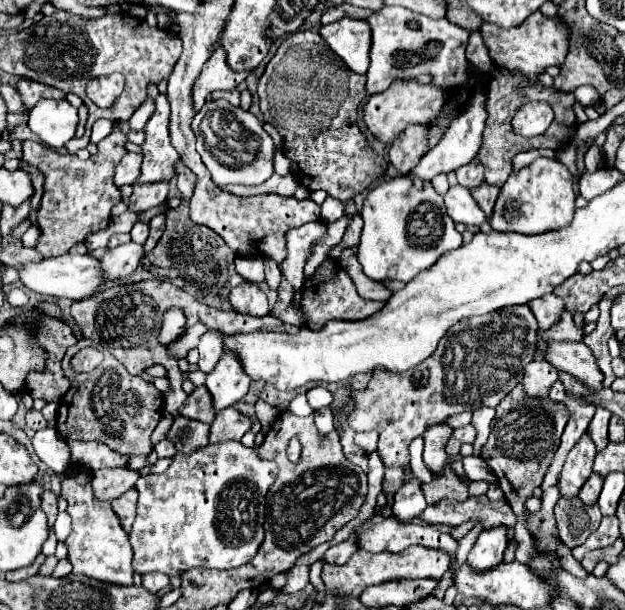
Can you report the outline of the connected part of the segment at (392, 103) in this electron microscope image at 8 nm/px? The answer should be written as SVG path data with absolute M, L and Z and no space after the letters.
M399 80L393 82L385 92L369 96L367 104L363 106L363 122L377 140L381 140L383 144L391 144L409 124L431 122L445 102L443 98L445 94L439 88L433 88L429 84L417 84L415 80Z

